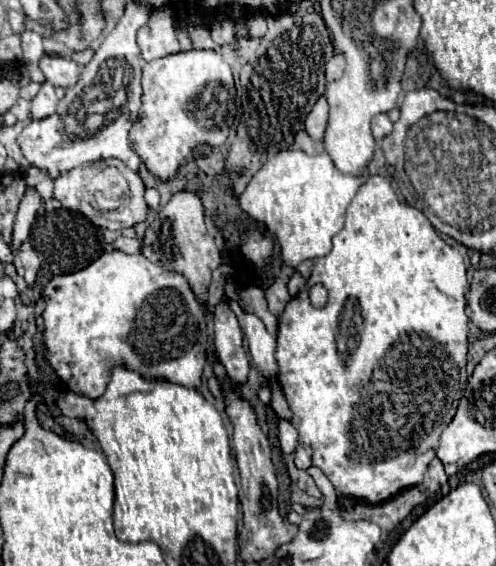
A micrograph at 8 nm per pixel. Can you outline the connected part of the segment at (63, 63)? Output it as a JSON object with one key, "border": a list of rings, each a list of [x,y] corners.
{"border":[[[44,55],[40,59],[40,69],[42,69],[48,83],[52,83],[54,87],[68,89],[68,87],[76,85],[76,81],[80,79],[80,75],[84,71],[84,65],[80,65],[80,63],[72,61],[72,59]]]}

